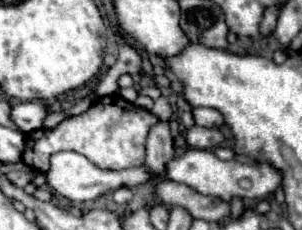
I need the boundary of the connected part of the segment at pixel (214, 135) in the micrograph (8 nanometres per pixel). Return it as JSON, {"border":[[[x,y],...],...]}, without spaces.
{"border":[[[193,125],[187,135],[185,135],[187,143],[195,149],[215,149],[221,141],[223,141],[223,135],[219,129],[207,129],[207,127],[197,127]]]}

